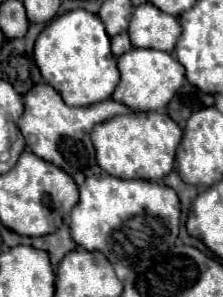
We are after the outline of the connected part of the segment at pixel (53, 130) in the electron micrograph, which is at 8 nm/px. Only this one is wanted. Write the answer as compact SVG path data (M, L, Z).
M37 83L25 95L25 113L21 115L17 125L25 137L27 147L37 157L61 167L69 175L77 175L77 173L91 175L93 173L91 169L97 165L95 149L89 137L91 129L97 123L103 123L105 119L111 119L113 115L121 115L127 111L129 109L123 103L117 103L111 99L95 105L87 105L87 107L69 107L49 83Z

